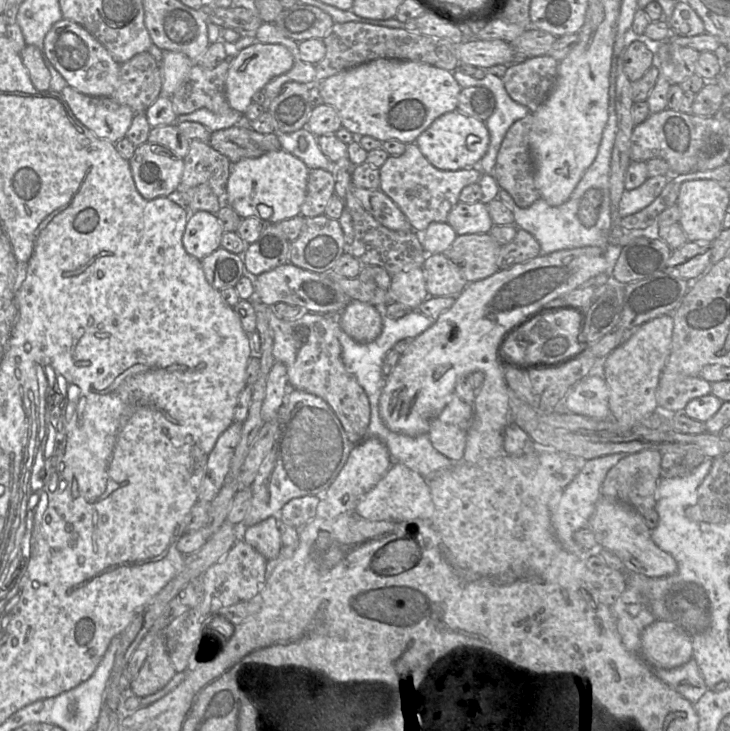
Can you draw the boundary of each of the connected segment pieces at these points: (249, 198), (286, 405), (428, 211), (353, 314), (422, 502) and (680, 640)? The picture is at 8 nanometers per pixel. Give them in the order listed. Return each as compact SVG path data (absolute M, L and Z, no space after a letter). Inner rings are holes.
M283 149L258 158L242 159L231 165L226 185L226 202L244 219L256 217L265 223L279 223L300 214L307 194L309 168Z
M289 389L279 412L279 429L271 451L263 459L258 474L251 485L252 500L245 519L236 525L236 539L244 540L249 526L255 525L271 516L278 516L284 505L294 498L326 493L346 464L354 447L333 409L322 398L298 389Z
M415 142L406 144L406 149L401 155L390 155L380 170L380 188L399 207L409 220L412 230L423 232L432 222L446 222L451 209L459 202L462 189L478 181L482 171L478 166L461 170L440 170L434 167L422 154Z
M351 301L338 316L339 326L356 342L370 343L382 330L381 309L362 301Z
M393 462L386 475L359 500L355 512L370 521L430 522L434 507L426 479L404 464Z
M655 620L641 634L641 657L663 669L677 668L693 658L691 637L672 621Z

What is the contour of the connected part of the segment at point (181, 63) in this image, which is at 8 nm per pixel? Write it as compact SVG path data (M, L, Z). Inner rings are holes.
M163 50L161 61L162 88L159 96L171 98L187 77L194 63L181 52Z

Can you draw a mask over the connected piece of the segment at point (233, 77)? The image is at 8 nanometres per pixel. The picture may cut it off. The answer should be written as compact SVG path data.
M255 42L237 54L230 66L226 81L225 95L229 106L244 114L252 103L255 93L262 91L274 78L288 72L294 65L292 53L281 44Z

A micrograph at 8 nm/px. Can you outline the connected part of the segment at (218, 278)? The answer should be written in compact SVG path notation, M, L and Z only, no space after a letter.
M219 247L201 261L206 281L216 290L235 287L246 269L242 254L235 254Z

